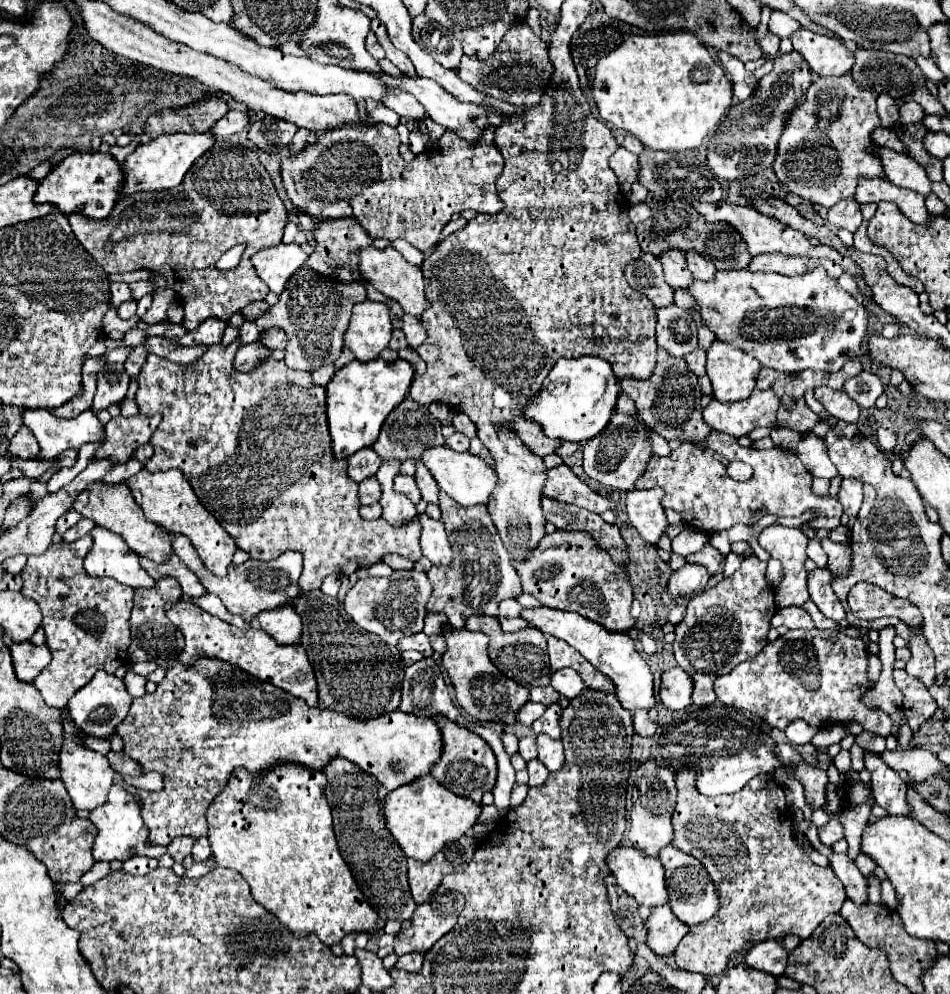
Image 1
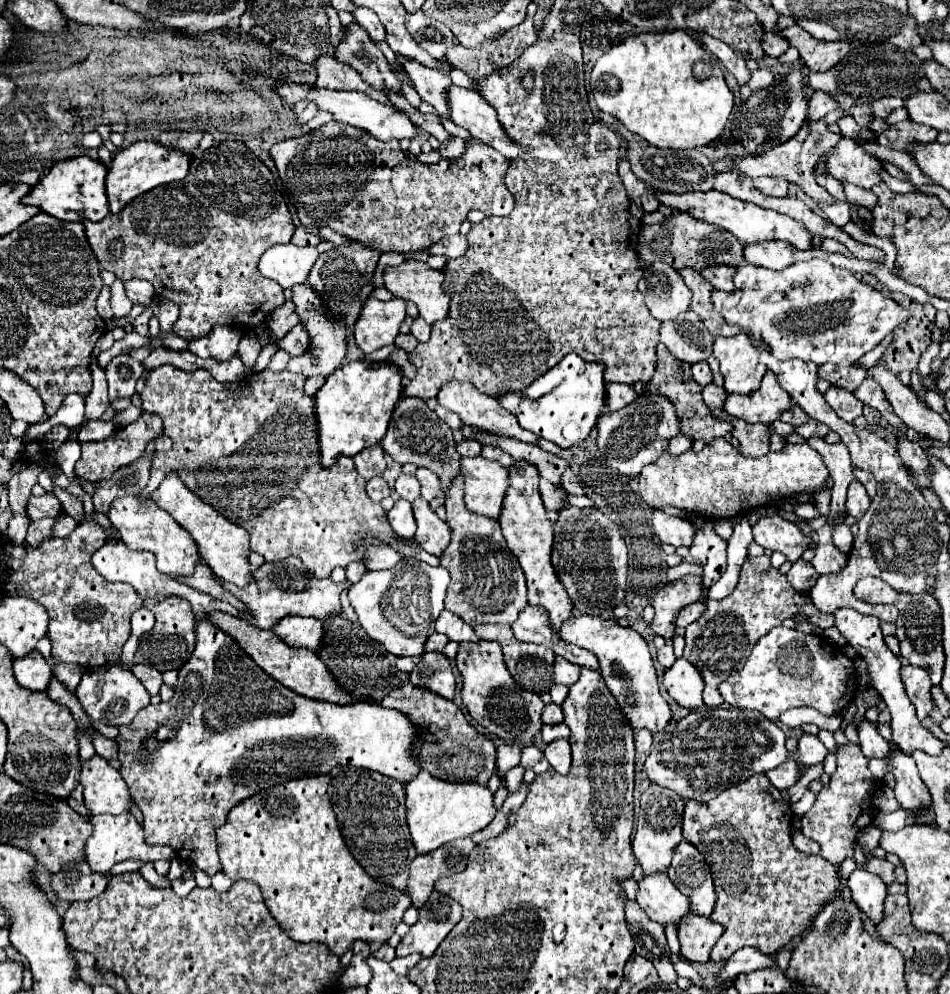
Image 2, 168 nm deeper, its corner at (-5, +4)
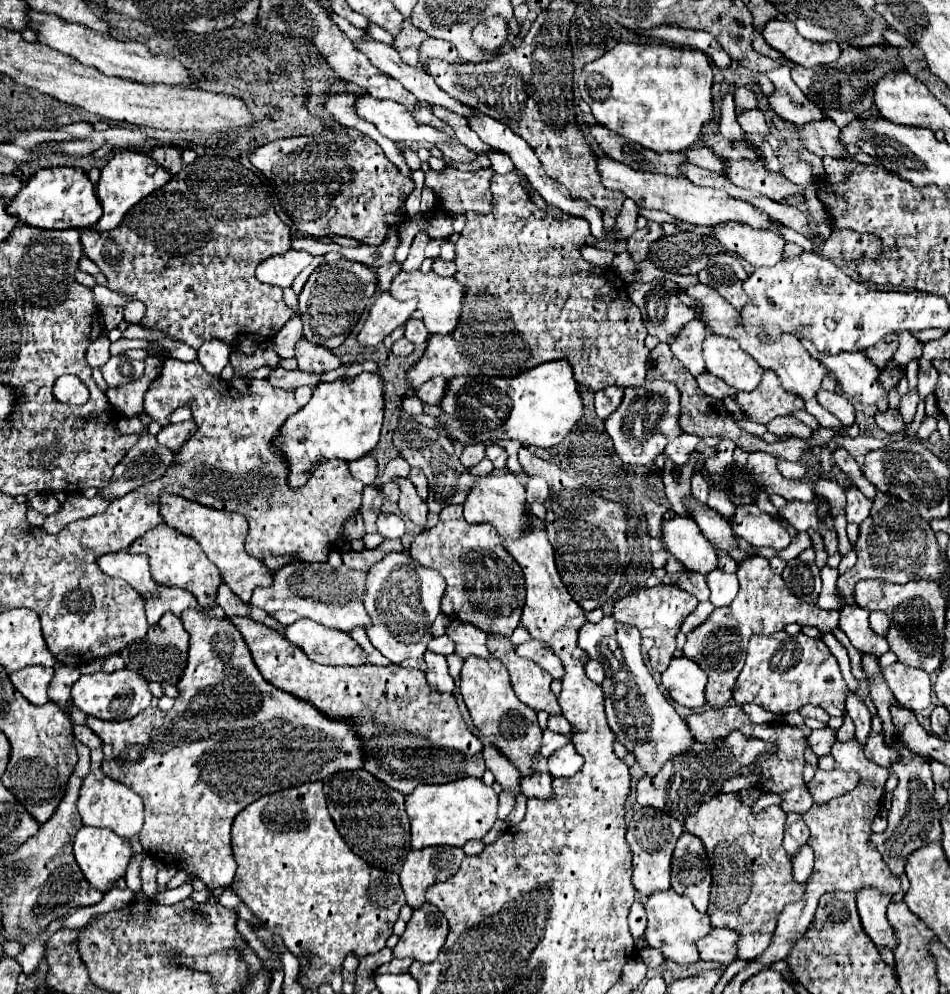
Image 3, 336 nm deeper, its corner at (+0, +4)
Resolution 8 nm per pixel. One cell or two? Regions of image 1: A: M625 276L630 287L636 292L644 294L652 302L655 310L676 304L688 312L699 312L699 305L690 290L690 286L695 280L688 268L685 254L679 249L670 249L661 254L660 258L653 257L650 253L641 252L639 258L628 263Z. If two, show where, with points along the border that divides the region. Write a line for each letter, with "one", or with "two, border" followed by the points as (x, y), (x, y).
A: two, border (659, 258), (663, 278), (674, 290), (674, 303)

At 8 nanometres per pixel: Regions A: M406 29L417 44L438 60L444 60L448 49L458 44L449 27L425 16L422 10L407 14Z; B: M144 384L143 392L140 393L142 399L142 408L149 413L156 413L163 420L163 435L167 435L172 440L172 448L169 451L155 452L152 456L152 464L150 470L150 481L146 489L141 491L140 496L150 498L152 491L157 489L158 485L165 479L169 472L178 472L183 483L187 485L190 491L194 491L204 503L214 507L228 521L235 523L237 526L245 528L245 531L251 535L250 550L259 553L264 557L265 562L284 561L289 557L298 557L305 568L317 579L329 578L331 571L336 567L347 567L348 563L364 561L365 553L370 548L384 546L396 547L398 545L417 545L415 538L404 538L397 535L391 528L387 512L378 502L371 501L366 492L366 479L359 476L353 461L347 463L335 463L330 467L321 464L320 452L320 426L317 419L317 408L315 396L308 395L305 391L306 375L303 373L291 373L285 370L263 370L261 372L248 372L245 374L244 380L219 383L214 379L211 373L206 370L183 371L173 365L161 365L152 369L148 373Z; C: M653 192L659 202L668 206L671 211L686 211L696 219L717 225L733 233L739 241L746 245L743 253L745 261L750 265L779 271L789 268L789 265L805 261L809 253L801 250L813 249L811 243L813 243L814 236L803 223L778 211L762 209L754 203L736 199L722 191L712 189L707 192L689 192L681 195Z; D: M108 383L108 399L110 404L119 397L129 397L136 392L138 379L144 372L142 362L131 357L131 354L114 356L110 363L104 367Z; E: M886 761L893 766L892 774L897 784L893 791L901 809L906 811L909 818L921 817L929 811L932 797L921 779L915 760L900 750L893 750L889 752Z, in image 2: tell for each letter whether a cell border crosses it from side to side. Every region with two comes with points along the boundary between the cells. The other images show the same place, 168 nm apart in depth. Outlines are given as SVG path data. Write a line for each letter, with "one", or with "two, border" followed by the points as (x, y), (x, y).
A: one
B: one
C: two, border (746, 246), (760, 240), (785, 240), (801, 249)
D: one
E: one

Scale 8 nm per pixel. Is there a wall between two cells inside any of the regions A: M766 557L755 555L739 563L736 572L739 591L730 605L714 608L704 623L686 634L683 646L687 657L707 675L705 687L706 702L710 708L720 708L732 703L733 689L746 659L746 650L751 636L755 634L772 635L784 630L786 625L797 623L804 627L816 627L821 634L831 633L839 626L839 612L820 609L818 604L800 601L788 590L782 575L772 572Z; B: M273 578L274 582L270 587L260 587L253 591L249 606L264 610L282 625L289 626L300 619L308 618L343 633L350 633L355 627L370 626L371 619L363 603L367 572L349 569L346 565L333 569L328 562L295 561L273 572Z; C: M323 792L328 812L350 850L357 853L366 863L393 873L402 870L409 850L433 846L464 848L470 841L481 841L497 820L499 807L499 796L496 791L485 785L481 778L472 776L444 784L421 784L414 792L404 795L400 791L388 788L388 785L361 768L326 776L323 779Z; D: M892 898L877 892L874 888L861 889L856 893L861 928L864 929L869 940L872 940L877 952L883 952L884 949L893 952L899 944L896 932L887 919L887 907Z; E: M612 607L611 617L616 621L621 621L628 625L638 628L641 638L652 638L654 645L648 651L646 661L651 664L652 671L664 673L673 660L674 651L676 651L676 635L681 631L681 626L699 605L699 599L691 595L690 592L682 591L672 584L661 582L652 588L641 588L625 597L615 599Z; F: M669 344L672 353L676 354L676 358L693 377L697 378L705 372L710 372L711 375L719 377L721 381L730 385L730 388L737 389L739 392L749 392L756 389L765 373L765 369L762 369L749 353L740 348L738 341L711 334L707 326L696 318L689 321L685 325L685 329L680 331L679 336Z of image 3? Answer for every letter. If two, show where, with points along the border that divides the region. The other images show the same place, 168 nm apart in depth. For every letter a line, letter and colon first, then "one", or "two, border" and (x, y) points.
A: one
B: one
C: two, border (405, 795), (404, 807), (409, 822), (410, 845), (412, 848)
D: one
E: one
F: two, border (709, 332), (702, 342), (702, 355), (707, 371)

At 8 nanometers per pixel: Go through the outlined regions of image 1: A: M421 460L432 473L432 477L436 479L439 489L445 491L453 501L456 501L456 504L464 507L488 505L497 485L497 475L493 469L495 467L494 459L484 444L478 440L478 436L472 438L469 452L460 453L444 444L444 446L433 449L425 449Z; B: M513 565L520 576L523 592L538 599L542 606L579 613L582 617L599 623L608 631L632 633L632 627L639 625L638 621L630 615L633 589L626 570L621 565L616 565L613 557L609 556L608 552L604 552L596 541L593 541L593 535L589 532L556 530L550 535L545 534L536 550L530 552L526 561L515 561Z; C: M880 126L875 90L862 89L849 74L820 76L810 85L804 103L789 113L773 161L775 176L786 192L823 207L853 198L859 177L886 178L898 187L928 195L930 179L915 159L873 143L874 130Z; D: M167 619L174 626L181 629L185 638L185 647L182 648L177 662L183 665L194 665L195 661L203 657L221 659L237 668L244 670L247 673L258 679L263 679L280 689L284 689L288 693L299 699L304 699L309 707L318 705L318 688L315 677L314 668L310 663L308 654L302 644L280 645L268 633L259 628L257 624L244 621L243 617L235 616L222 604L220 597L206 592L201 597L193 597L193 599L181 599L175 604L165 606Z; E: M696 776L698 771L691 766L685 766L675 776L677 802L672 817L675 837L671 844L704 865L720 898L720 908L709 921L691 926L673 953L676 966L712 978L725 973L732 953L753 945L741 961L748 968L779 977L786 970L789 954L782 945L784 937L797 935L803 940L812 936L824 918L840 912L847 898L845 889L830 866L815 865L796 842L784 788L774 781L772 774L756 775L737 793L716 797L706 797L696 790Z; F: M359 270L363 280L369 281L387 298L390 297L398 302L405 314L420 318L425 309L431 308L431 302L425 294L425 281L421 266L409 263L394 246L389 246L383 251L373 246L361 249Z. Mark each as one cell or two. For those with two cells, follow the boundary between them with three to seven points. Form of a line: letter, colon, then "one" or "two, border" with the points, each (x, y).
A: two, border (469, 451), (471, 454), (482, 458), (492, 468)
B: one
C: two, border (873, 143), (865, 148), (879, 160), (885, 177)
D: two, border (188, 600), (207, 612), (240, 628), (247, 628), (252, 623)
E: two, border (782, 940), (761, 940), (753, 946)
F: one

